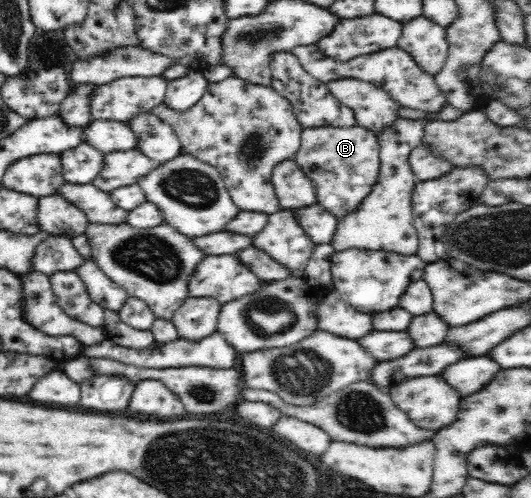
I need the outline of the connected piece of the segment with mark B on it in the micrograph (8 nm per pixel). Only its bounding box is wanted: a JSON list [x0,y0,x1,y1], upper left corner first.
[293,125,379,219]

